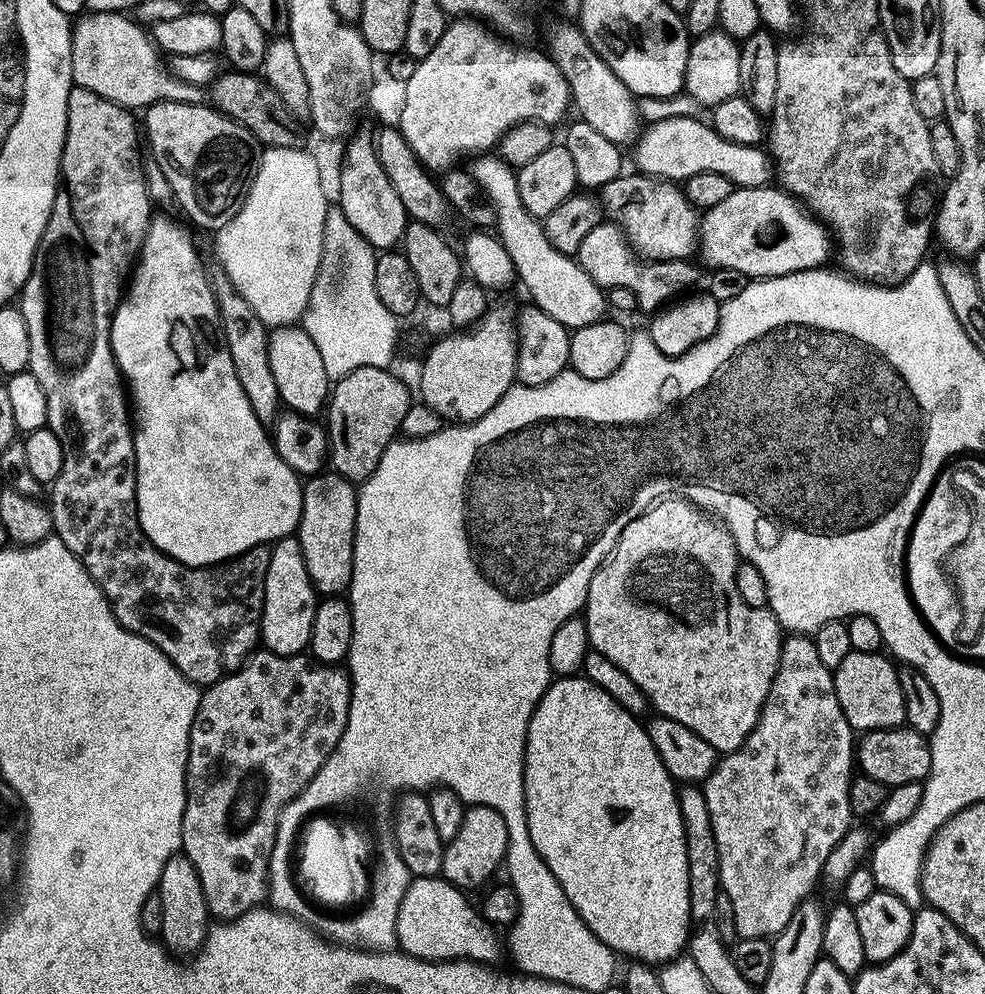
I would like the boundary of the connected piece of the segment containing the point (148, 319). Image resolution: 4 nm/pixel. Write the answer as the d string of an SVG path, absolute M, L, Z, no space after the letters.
M153 215L152 222L148 225L148 233L144 245L140 247L138 263L131 273L130 283L116 306L115 314L112 315L112 353L120 367L121 377L126 381L130 404L134 409L132 445L136 451L136 520L144 531L144 537L158 551L172 560L177 560L185 568L212 568L261 546L271 545L283 536L293 535L299 529L304 484L297 472L286 466L286 462L282 462L269 429L254 414L250 398L246 398L246 390L242 390L242 382L238 382L238 374L234 374L230 350L224 345L220 311L214 298L209 269L204 269L204 260L200 257L191 234L168 216Z

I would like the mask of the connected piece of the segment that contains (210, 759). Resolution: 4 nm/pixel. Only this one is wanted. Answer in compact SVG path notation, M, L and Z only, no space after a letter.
M257 650L252 653L251 656L245 660L239 670L231 672L229 676L224 676L218 682L207 685L200 693L200 701L198 702L198 710L194 714L194 722L190 726L190 738L188 739L188 757L186 758L186 770L185 770L185 812L182 818L182 830L181 830L181 849L183 855L188 857L189 862L194 866L194 870L198 870L198 878L202 882L202 890L204 891L204 897L206 898L206 906L208 907L209 917L215 918L217 921L223 922L226 920L237 920L242 914L246 914L251 908L259 908L265 903L268 895L268 859L270 854L277 851L278 845L276 845L276 831L280 828L280 815L285 815L288 807L288 802L295 798L303 788L308 785L314 778L314 774L318 774L318 770L326 762L326 758L333 750L338 746L338 742L343 740L344 731L348 725L348 715L350 714L350 698L352 697L352 681L345 669L340 666L333 666L330 664L319 663L307 655L301 654L299 656L279 656L273 652L267 650Z

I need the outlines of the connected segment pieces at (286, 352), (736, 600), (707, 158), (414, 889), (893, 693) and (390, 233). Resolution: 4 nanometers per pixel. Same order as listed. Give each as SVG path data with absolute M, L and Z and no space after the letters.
M276 326L268 338L268 357L274 382L278 385L281 405L292 414L305 418L315 417L315 412L325 407L330 395L330 381L326 366L322 366L322 354L310 338L310 334L300 326Z
M665 498L647 508L642 515L634 518L624 527L618 542L612 548L609 556L600 563L596 573L590 578L588 597L582 609L582 615L588 627L588 643L591 651L602 654L618 666L618 670L624 671L642 694L646 694L649 705L659 715L666 718L674 718L674 722L682 722L698 738L706 738L710 746L716 748L717 753L727 754L738 750L742 742L754 730L754 726L760 717L762 706L770 694L770 686L774 682L774 674L780 665L780 645L782 643L782 629L779 620L772 615L768 608L755 608L746 606L738 595L738 586L734 586L734 574L738 563L736 544L732 535L724 527L721 521L713 518L703 508L697 508L695 504L683 498Z
M664 116L656 120L648 129L639 133L635 141L636 164L641 173L646 176L658 176L661 180L683 182L689 180L694 174L722 174L730 178L730 182L736 188L762 188L773 179L774 165L769 153L763 147L751 144L742 146L734 142L726 142L726 138L713 130L711 123L695 120L692 116Z
M440 876L412 878L398 909L397 945L419 960L474 960L495 965L500 956L500 936L495 927L472 909L465 893Z
M850 651L846 658L842 658L842 666L833 671L838 706L842 706L846 722L850 722L857 733L876 732L879 728L898 728L904 724L904 699L896 669L897 665L880 652Z
M359 132L347 141L338 207L346 214L346 220L366 238L369 245L380 252L389 251L403 241L410 217L378 160L371 133Z

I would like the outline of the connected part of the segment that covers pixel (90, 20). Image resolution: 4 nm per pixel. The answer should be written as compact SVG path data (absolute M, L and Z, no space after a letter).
M89 11L72 24L70 70L75 87L90 90L129 110L146 110L160 100L183 104L203 104L206 100L204 88L182 82L182 78L168 71L151 35L123 11Z

